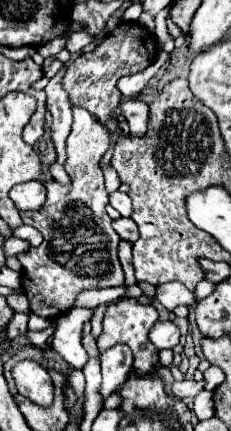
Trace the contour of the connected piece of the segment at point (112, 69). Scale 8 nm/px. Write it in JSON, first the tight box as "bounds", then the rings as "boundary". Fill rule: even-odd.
{"bounds":[63,23,157,131],"boundary":[[[121,23],[117,25],[103,41],[101,45],[91,53],[81,53],[71,61],[67,67],[67,75],[63,79],[63,85],[71,97],[71,105],[81,105],[87,109],[93,117],[97,117],[103,127],[117,131],[119,123],[111,119],[111,113],[121,103],[121,93],[115,87],[117,81],[123,75],[133,75],[143,69],[147,69],[157,57],[157,39],[139,23]]]}

